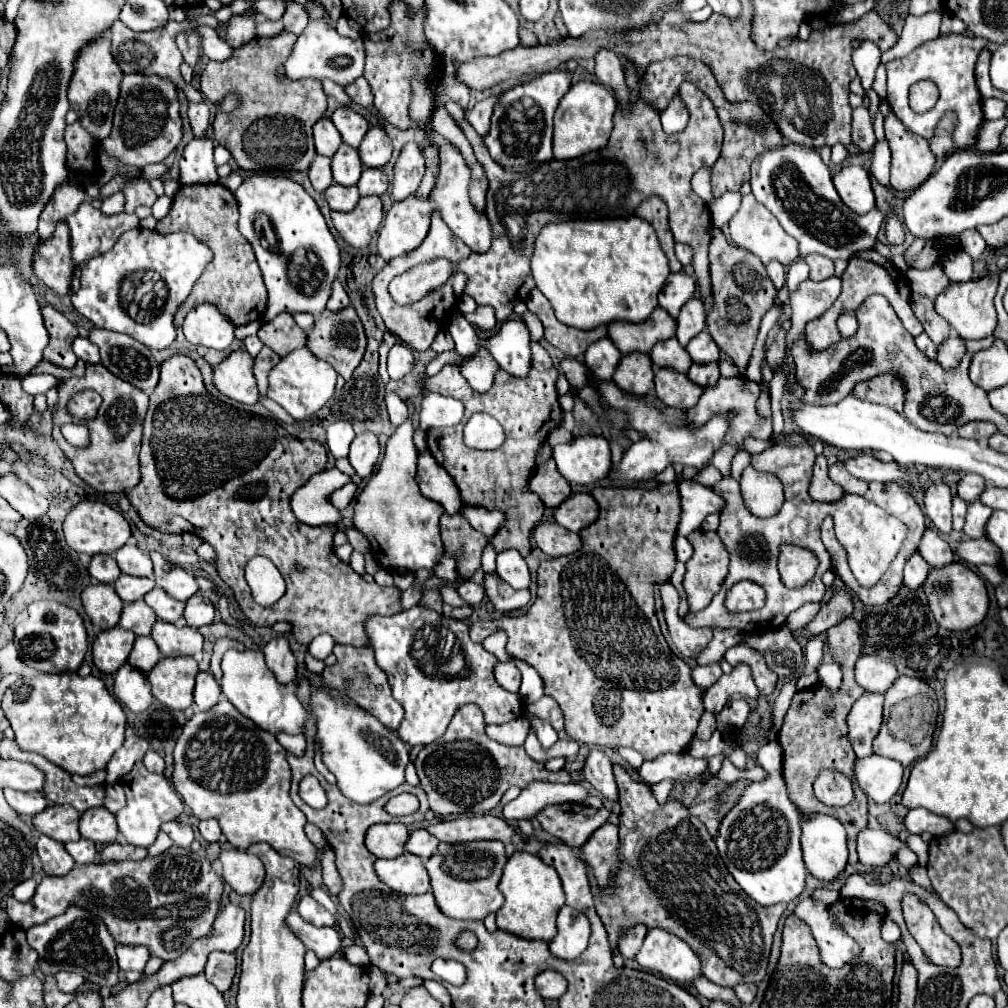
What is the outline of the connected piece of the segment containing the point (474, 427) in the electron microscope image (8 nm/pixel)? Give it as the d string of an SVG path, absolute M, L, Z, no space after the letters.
M474 413L464 427L464 443L472 449L498 449L504 443L504 431L494 417Z

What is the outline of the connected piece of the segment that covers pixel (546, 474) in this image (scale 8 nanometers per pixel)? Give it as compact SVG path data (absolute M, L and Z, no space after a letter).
M554 459L538 465L536 475L530 479L530 491L534 491L546 507L558 507L572 493L570 483L558 473Z

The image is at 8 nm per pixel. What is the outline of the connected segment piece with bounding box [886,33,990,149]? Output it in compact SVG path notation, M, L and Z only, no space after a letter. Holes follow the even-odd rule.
M940 35L932 41L922 43L920 47L916 47L912 53L908 53L906 57L894 59L890 63L886 63L886 71L888 71L888 97L886 101L890 103L892 111L896 113L896 117L916 135L922 135L924 139L930 139L934 133L934 127L938 125L940 117L944 115L944 111L952 109L958 113L958 125L954 131L954 143L958 149L974 149L978 143L978 135L982 131L984 125L984 113L982 113L982 97L980 91L976 87L976 77L974 77L974 67L978 61L978 55L982 49L988 49L990 43L986 39L976 39L970 35ZM922 79L930 79L930 81L938 81L938 89L940 89L940 99L938 103L928 111L928 113L914 113L908 105L908 85L914 85L916 81Z

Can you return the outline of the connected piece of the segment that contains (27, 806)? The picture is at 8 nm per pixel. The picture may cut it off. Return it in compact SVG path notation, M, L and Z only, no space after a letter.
M6 789L4 797L8 805L18 811L20 815L36 815L48 807L48 801L44 799L42 793L24 793L24 791L14 791Z

